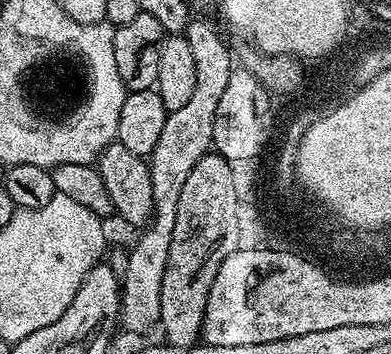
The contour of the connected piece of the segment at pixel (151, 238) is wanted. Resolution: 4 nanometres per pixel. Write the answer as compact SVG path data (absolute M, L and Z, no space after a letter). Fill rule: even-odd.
M191 19L184 33L188 47L192 49L192 59L196 65L196 87L194 87L189 101L181 110L166 113L164 122L164 134L156 141L156 150L148 158L150 173L152 174L152 206L154 213L150 215L149 224L141 229L138 241L130 248L130 257L126 260L126 273L120 276L122 290L122 306L120 309L121 327L126 327L130 332L146 332L150 327L158 324L160 314L160 282L164 282L164 266L168 262L168 246L172 242L172 226L176 226L176 206L180 206L180 194L184 191L184 182L188 174L192 174L192 166L200 162L206 153L211 151L214 139L212 138L212 122L216 122L216 106L228 86L228 78L234 71L235 61L230 61L230 52L226 49L221 38L213 26L206 20Z

